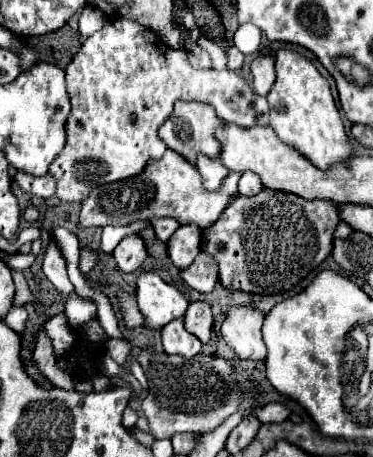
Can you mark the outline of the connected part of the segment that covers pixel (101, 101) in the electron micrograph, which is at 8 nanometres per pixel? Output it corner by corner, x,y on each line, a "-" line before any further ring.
126,18
108,20
106,26
88,36
84,44
82,36
68,24
52,34
28,38
26,42
30,42
30,48
42,54
42,60
66,66
66,90
72,110
66,118
66,144
50,164
50,174
58,180
56,196
62,202
82,202
82,198
86,198
94,186
132,178
140,174
150,160
162,158
168,146
160,140
158,128
172,114
176,100
206,102
216,108
220,120
234,122
242,128
268,126
268,100
258,96
240,74
230,70
196,70
190,66
184,50
172,50
164,44
160,46
158,34
138,22

